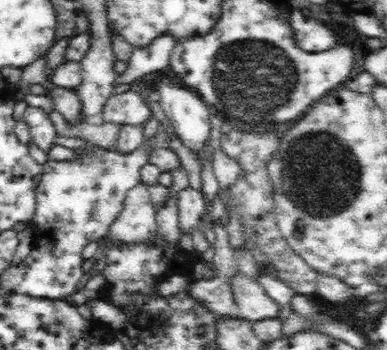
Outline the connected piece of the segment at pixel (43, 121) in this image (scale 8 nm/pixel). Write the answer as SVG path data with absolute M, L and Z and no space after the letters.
M28 105L22 118L29 126L33 148L48 152L57 134L48 113L41 106Z

